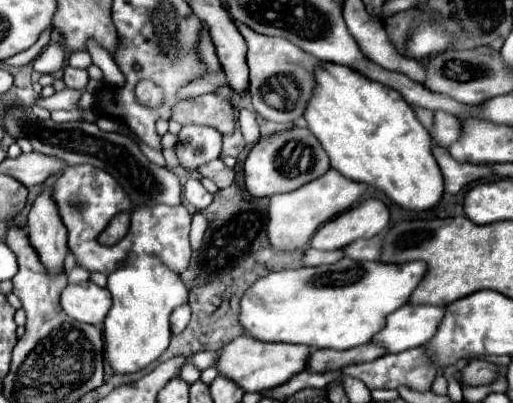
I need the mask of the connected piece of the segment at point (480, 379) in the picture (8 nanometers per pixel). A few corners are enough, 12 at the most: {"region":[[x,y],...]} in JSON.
{"region":[[471,359],[461,369],[461,385],[487,385],[497,377],[497,367]]}

